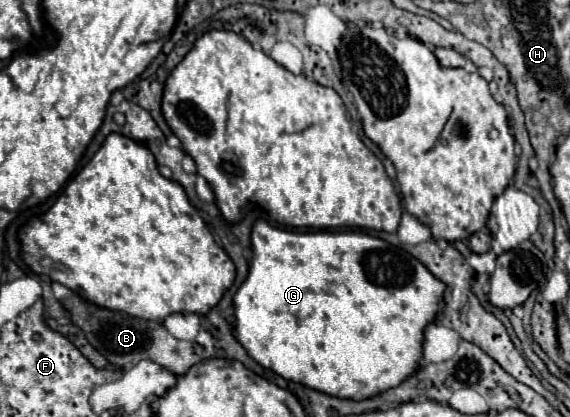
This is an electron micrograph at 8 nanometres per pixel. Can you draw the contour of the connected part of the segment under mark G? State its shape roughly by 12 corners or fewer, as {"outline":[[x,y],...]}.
{"outline":[[257,219],[235,339],[343,399],[403,383],[445,285]]}

